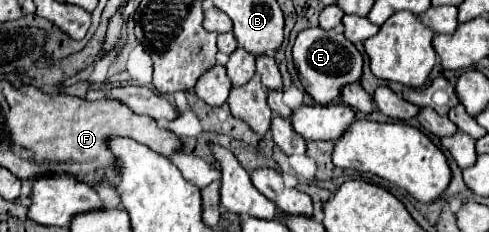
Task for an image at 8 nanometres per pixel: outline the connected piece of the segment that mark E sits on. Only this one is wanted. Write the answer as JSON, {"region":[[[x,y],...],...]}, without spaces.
{"region":[[[304,29],[298,33],[296,43],[292,47],[294,67],[298,71],[298,79],[306,93],[320,105],[338,103],[340,87],[348,83],[356,83],[362,77],[362,55],[358,49],[344,37],[342,29]]]}

